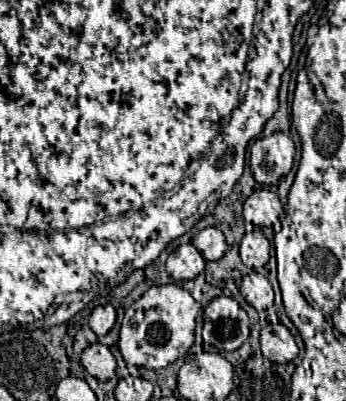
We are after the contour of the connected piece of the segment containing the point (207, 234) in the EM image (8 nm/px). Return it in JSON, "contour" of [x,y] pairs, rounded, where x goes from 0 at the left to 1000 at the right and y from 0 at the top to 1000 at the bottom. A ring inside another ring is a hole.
{"contour":[[[592,569],[581,574],[564,594],[558,594],[558,613],[581,628],[581,638],[604,653],[645,643],[656,608],[650,608],[650,589],[639,574],[627,569]]]}

